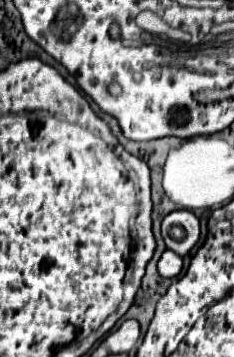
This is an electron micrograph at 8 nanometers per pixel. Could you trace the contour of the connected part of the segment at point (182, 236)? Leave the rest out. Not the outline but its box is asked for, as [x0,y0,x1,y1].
[161,210,199,256]

